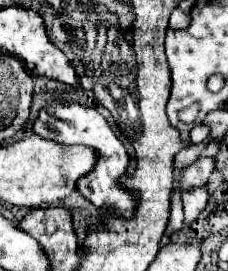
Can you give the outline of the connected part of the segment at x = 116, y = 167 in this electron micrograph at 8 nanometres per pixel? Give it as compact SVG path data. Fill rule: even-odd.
M53 103L47 105L45 109L41 109L39 117L33 123L33 131L43 137L43 139L51 139L55 143L63 143L63 145L87 145L93 147L95 151L99 151L99 161L95 165L95 169L91 173L87 173L85 177L79 179L79 191L81 195L91 201L97 209L105 211L105 213L113 213L117 217L123 219L131 219L135 215L135 207L139 205L139 197L135 195L135 191L123 187L119 183L119 179L125 175L127 165L129 165L129 155L123 147L123 143L117 139L117 135L111 131L107 119L95 109L95 107L85 107L85 105L77 105L77 103Z

